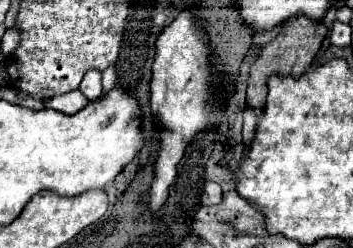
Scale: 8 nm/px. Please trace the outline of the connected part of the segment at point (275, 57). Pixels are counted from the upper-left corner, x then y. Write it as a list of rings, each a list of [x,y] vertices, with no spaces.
[[[295,16],[295,18],[285,20],[277,38],[273,38],[269,44],[263,46],[259,58],[251,66],[251,74],[247,80],[247,104],[255,110],[261,110],[265,106],[267,78],[271,76],[271,72],[277,70],[285,76],[301,76],[307,70],[307,66],[311,64],[311,60],[315,58],[325,34],[327,34],[327,26],[321,20],[311,20],[305,16]]]

